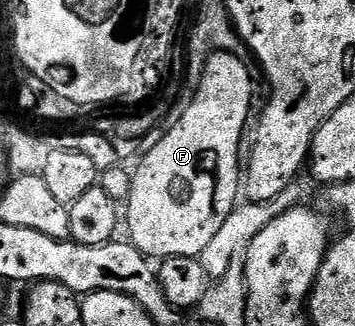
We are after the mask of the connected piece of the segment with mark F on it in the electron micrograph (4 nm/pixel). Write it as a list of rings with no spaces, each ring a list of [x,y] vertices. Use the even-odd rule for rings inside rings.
[[[211,54],[206,55],[207,63],[204,64],[203,70],[199,74],[199,87],[195,93],[195,102],[189,104],[189,109],[185,111],[185,116],[181,116],[181,120],[177,125],[172,126],[170,132],[165,136],[165,140],[161,140],[161,144],[157,144],[157,148],[153,148],[147,154],[142,155],[138,160],[139,167],[134,167],[131,175],[131,194],[125,199],[125,230],[129,235],[129,241],[132,246],[136,246],[142,254],[147,255],[152,260],[162,260],[164,258],[176,258],[177,256],[189,256],[190,258],[199,258],[205,248],[209,248],[213,236],[217,236],[221,224],[225,224],[225,220],[232,212],[235,211],[237,203],[241,198],[241,173],[238,170],[238,145],[241,142],[242,130],[249,123],[251,114],[251,93],[254,92],[255,86],[251,83],[251,74],[247,71],[247,66],[235,54]]]

